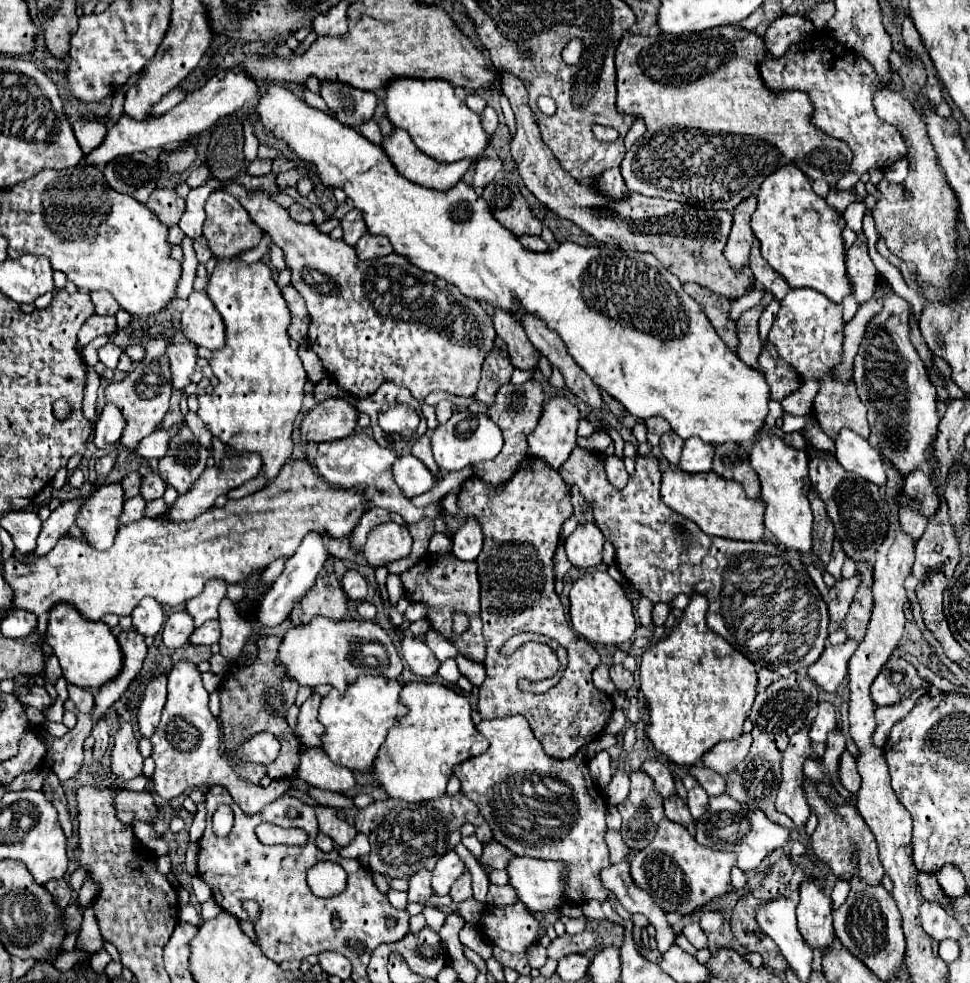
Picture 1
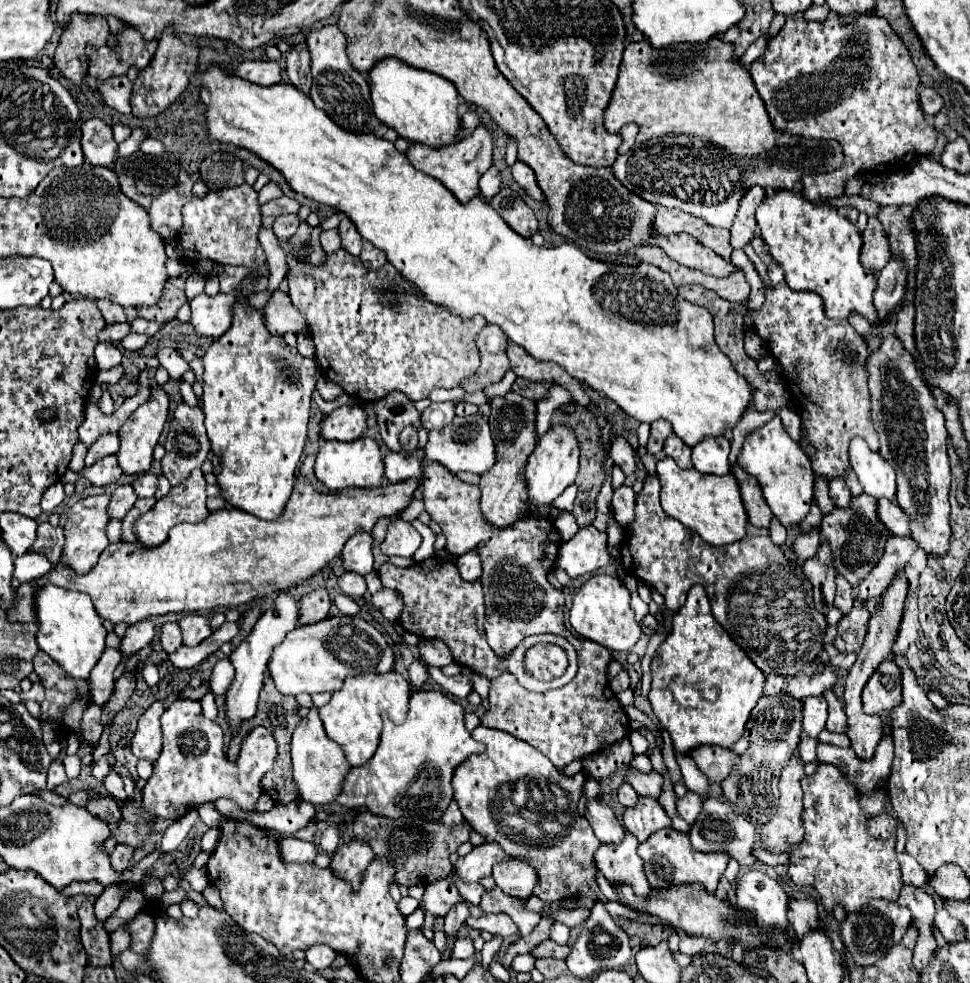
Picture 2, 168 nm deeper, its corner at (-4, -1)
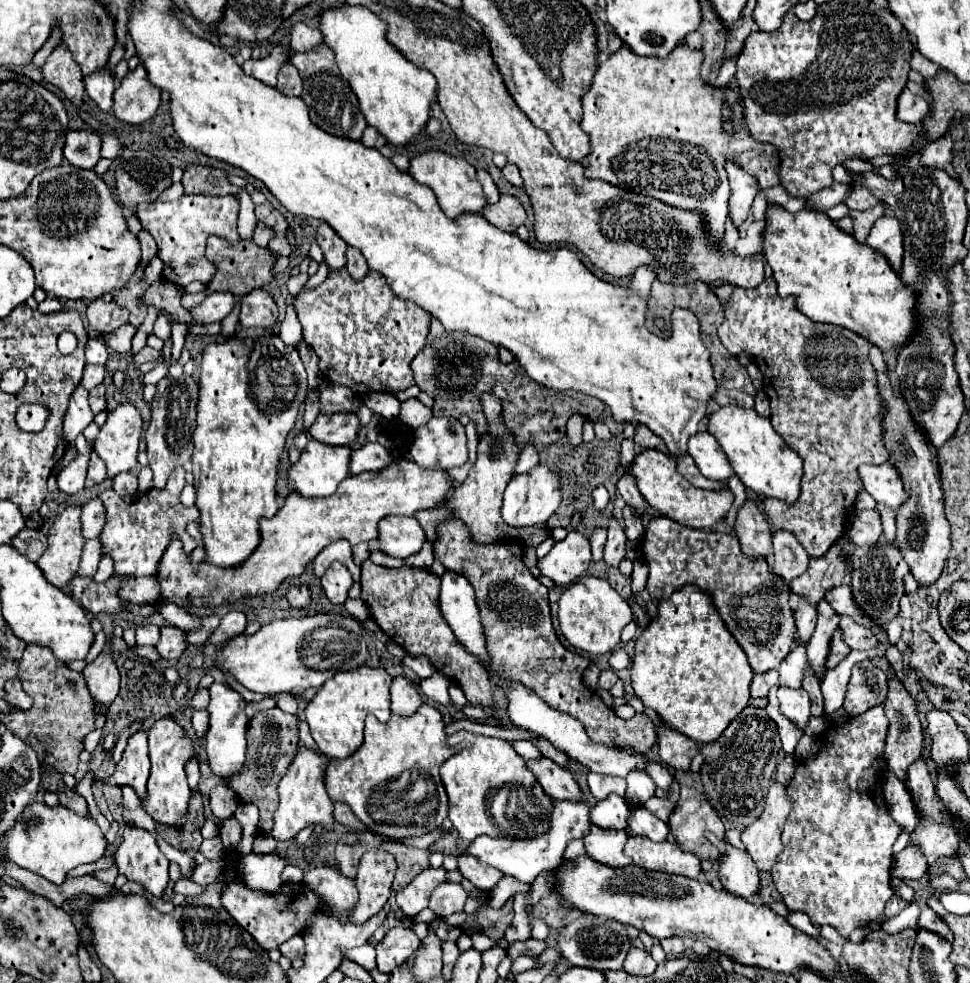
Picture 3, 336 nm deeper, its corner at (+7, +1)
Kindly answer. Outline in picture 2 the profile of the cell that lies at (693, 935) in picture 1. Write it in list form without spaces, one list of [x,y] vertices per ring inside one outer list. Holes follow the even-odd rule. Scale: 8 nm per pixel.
[[[681,936],[681,942],[679,942],[679,952],[687,954],[687,956],[697,956],[703,952],[705,948],[705,942],[703,938],[693,938],[693,936]]]

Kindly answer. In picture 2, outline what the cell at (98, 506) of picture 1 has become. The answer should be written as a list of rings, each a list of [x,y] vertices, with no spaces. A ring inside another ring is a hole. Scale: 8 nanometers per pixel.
[[[99,494],[99,496],[89,496],[79,500],[67,514],[67,522],[63,526],[65,530],[65,544],[63,544],[63,554],[61,554],[61,564],[73,568],[77,574],[87,574],[99,560],[101,552],[107,548],[107,500],[109,494]]]

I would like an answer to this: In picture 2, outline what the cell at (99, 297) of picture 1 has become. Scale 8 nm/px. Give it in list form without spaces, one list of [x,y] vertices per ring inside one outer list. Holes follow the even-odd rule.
[[[97,300],[97,306],[105,318],[107,324],[117,324],[117,322],[125,322],[127,316],[125,316],[125,310],[117,304],[111,304],[109,300]]]

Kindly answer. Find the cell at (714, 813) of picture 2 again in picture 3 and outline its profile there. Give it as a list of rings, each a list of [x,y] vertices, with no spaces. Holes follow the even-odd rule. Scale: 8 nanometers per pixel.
[[[686,786],[680,788],[680,802],[678,802],[676,810],[672,812],[670,830],[672,830],[678,846],[682,850],[686,850],[686,852],[694,852],[700,860],[712,860],[712,862],[716,862],[716,860],[722,858],[722,852],[712,842],[708,842],[706,832],[712,832],[720,840],[726,840],[726,828],[722,824],[722,818],[716,814],[714,806],[706,800],[706,794],[704,792],[698,792],[698,790],[686,788]]]

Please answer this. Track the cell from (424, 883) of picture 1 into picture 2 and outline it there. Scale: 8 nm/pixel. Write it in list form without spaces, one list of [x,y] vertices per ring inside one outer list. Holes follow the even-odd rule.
[[[439,880],[435,884],[427,884],[425,886],[425,896],[423,896],[423,906],[437,914],[437,916],[445,916],[457,902],[461,902],[461,894],[457,892],[455,884],[449,880]]]

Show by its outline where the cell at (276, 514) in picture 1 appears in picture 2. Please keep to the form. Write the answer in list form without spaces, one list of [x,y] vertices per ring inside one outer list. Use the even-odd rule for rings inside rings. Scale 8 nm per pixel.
[[[301,468],[299,478],[295,480],[293,494],[285,506],[285,512],[269,522],[261,520],[249,512],[237,508],[223,508],[211,512],[203,524],[177,524],[169,532],[169,540],[159,548],[143,548],[139,542],[125,544],[115,542],[105,548],[97,566],[85,574],[77,576],[71,568],[57,564],[49,574],[39,580],[21,584],[16,590],[14,604],[7,611],[7,620],[11,623],[27,623],[35,620],[33,610],[33,594],[39,586],[55,584],[67,590],[85,592],[91,596],[97,614],[103,620],[111,620],[113,624],[125,622],[135,624],[149,616],[157,614],[189,614],[189,612],[211,612],[211,610],[229,610],[241,604],[247,604],[255,598],[263,598],[269,594],[287,592],[291,588],[301,586],[305,580],[323,570],[335,556],[341,554],[345,542],[357,532],[369,532],[377,524],[379,518],[391,518],[401,514],[409,502],[413,500],[419,488],[419,480],[405,480],[397,484],[385,484],[379,488],[347,488],[343,492],[327,492],[319,480],[315,480],[313,468]]]

